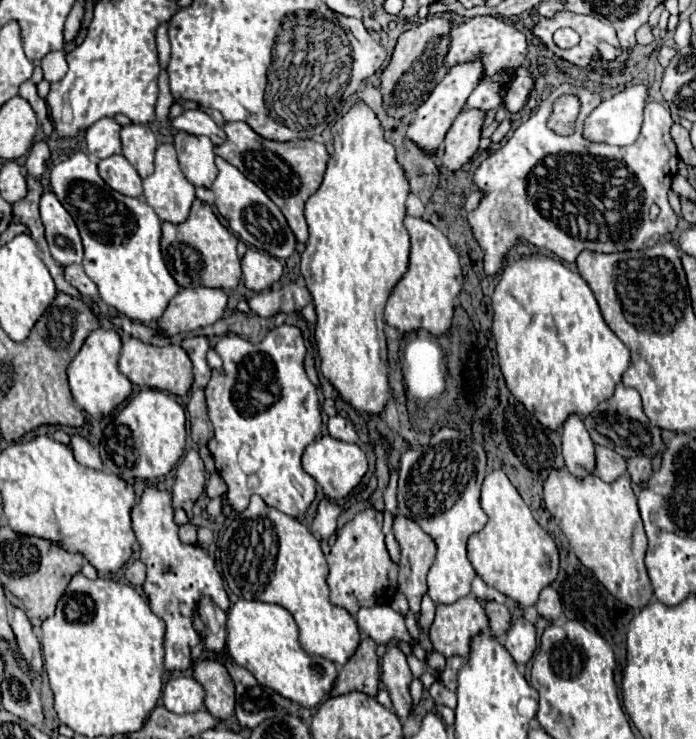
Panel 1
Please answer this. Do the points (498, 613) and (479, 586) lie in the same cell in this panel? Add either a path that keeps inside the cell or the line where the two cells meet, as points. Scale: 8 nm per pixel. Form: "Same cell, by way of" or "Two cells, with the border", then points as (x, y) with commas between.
Two cells, with the border (484, 604), (488, 603), (489, 601), (499, 602), (500, 604), (505, 605), (510, 604)

